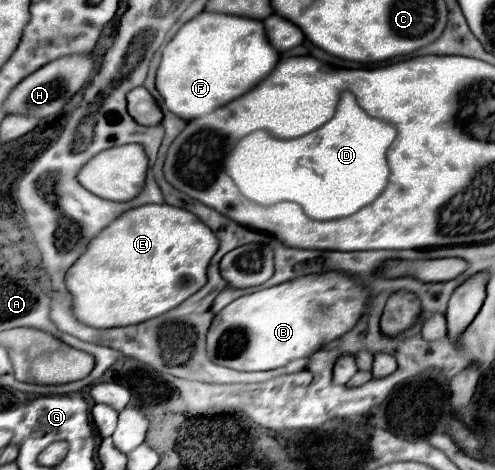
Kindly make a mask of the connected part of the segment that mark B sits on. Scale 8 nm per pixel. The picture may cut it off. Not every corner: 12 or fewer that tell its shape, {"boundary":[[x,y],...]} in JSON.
{"boundary":[[341,272],[241,296],[207,356],[273,370],[349,332],[367,292]]}

